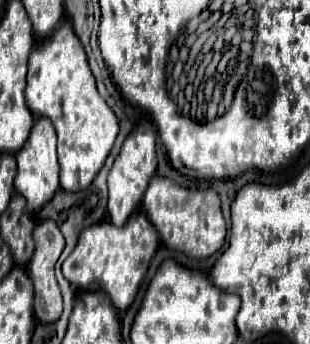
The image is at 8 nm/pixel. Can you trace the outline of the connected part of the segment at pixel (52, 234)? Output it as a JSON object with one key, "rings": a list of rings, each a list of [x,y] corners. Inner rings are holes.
{"rings":[[[40,220],[34,228],[36,250],[28,266],[34,282],[34,312],[40,322],[54,322],[62,314],[62,294],[54,276],[54,266],[64,250],[64,238],[56,222]]]}

